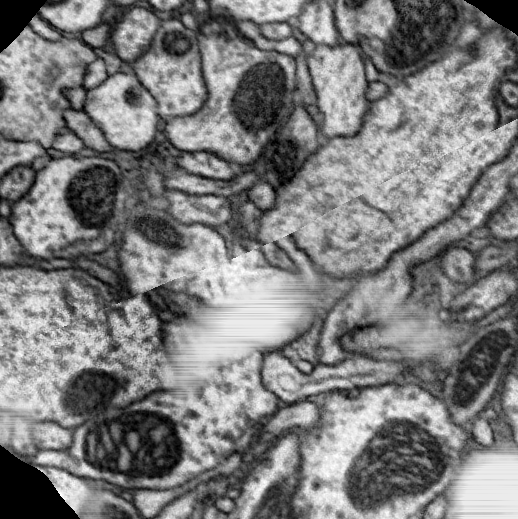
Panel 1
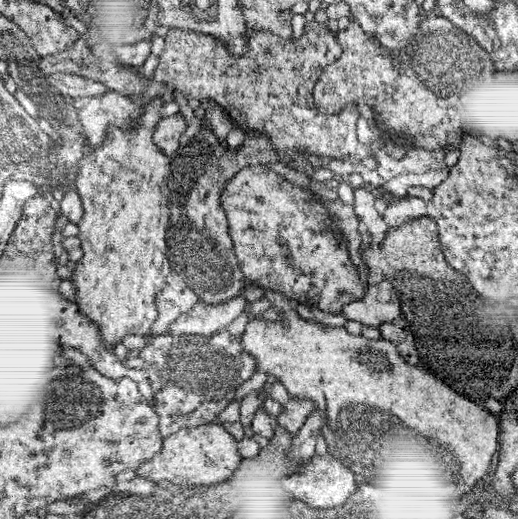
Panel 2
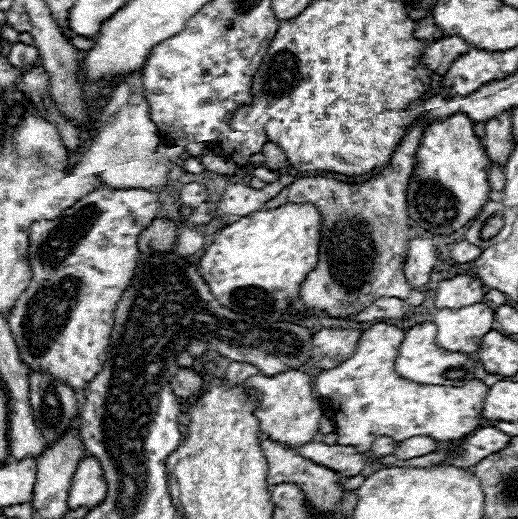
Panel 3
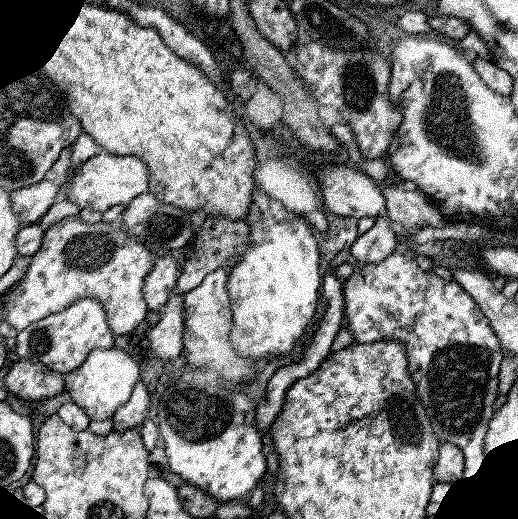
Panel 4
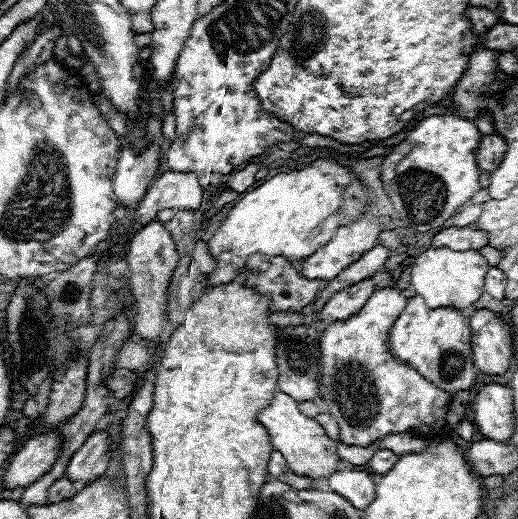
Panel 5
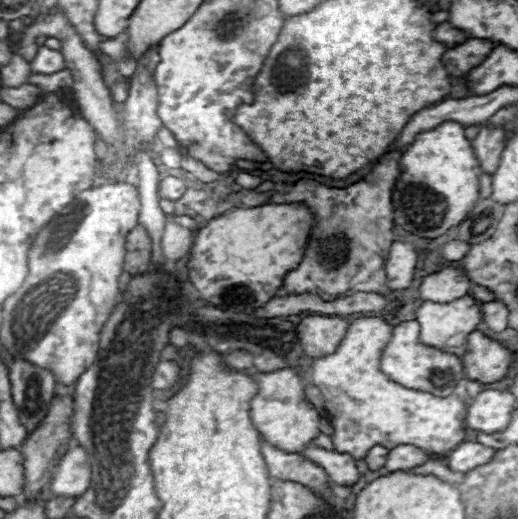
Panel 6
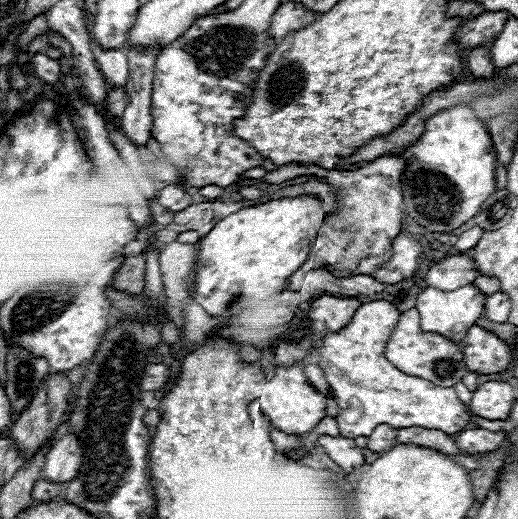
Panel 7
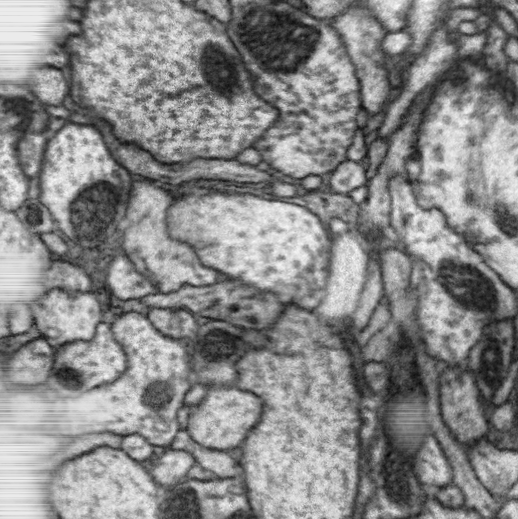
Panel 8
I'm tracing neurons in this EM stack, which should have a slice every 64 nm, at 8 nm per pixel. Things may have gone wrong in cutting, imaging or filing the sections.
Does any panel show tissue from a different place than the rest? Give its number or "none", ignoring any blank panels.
2

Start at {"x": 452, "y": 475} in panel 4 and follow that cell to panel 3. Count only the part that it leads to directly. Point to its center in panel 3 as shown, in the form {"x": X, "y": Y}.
{"x": 289, "y": 1}

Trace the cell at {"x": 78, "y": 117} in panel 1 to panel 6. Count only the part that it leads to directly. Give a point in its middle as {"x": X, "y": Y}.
{"x": 449, "y": 284}

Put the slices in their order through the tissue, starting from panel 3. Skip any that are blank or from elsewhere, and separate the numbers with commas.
3, 6, 7, 8, 4, 5, 1

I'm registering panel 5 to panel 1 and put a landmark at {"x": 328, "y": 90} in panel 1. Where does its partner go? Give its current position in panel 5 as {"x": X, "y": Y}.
{"x": 309, "y": 441}

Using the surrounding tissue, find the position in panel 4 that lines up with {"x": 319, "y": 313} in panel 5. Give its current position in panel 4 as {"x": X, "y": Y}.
{"x": 172, "y": 262}

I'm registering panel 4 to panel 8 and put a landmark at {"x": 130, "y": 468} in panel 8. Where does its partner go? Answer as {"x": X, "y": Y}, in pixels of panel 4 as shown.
{"x": 8, "y": 233}

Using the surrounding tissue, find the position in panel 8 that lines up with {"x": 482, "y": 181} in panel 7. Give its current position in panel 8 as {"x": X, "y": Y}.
{"x": 52, "y": 189}

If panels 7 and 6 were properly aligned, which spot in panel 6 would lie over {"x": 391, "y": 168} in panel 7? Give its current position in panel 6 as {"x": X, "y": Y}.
{"x": 381, "y": 184}

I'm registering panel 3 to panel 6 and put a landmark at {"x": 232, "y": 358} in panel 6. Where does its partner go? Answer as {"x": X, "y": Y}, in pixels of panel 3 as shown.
{"x": 243, "y": 364}

